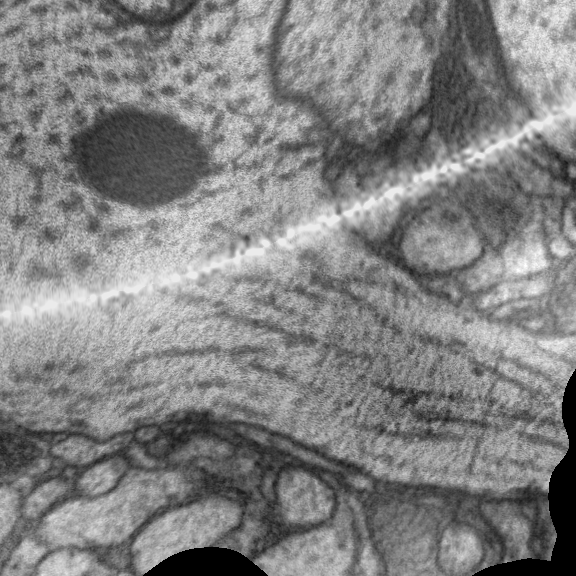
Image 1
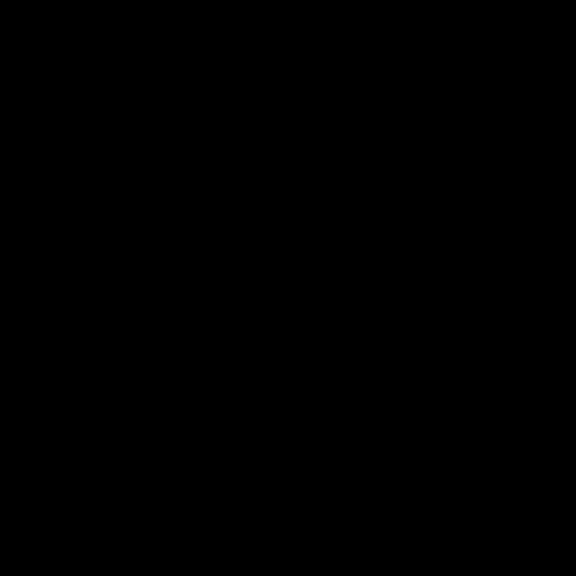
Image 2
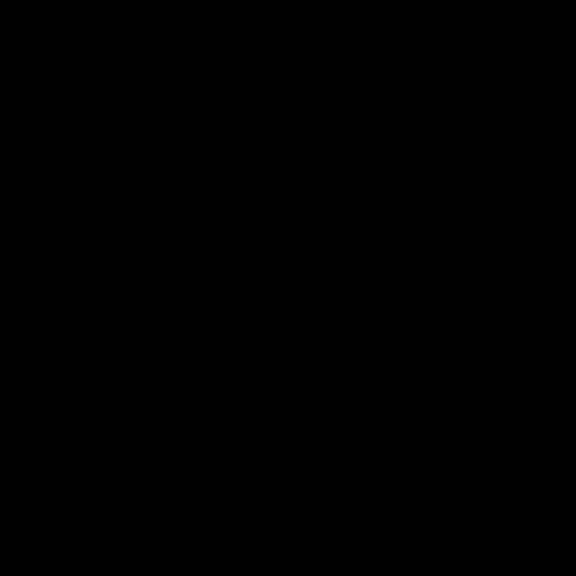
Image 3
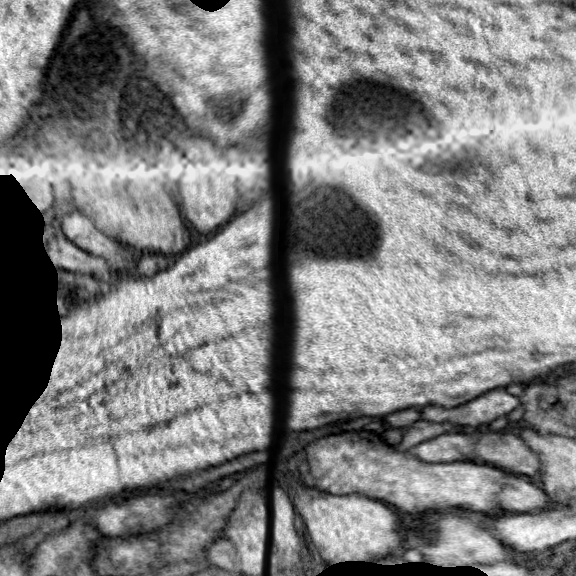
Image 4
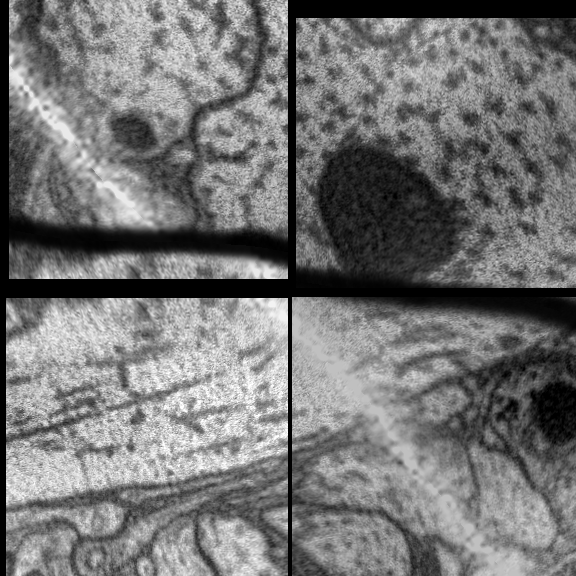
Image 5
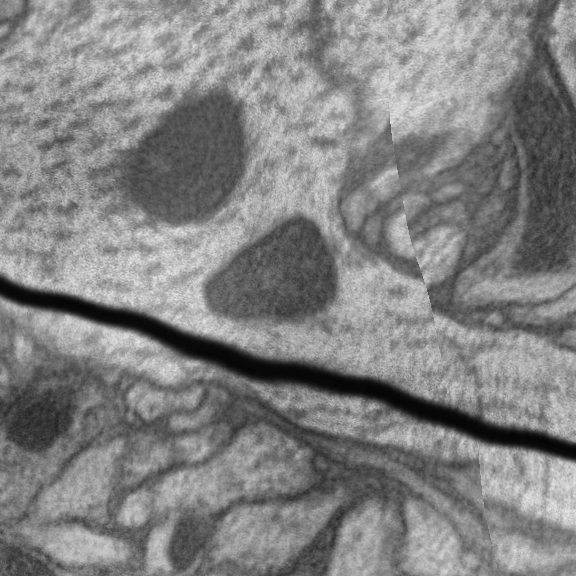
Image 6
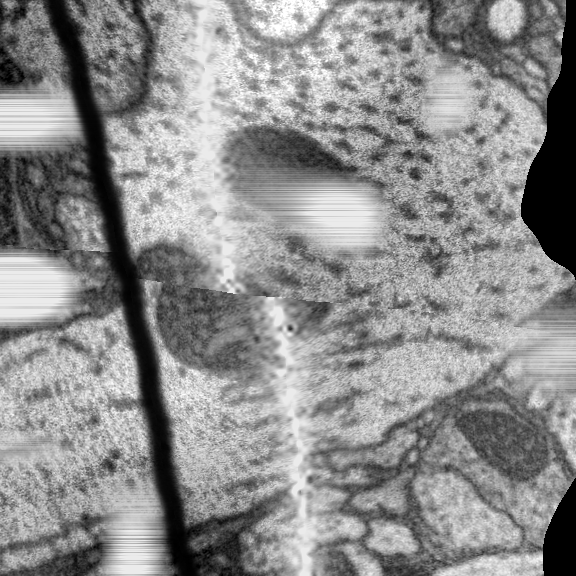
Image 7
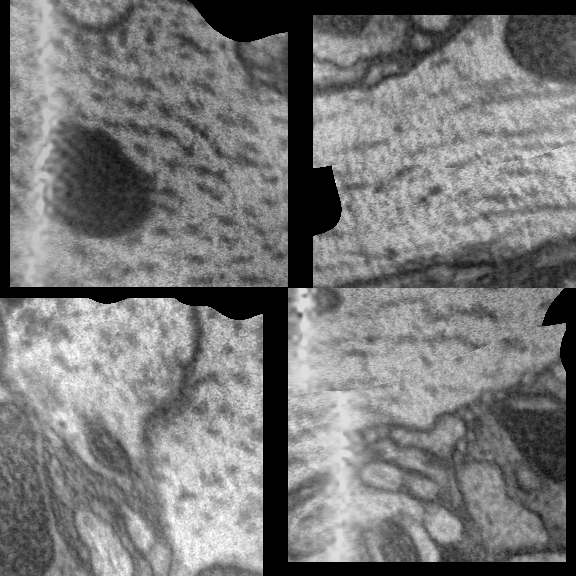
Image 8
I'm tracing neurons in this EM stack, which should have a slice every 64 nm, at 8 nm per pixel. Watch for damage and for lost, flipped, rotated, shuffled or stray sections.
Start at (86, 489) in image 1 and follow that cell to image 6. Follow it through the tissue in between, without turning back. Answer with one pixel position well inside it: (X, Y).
(200, 447)

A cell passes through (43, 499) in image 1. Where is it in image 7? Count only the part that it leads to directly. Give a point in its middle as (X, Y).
(388, 498)

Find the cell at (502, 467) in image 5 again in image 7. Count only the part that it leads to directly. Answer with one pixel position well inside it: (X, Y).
(452, 507)

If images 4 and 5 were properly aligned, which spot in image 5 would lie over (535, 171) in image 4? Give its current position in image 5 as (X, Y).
(533, 250)

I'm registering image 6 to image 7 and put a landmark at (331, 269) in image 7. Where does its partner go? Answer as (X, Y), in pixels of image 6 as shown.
(164, 265)

